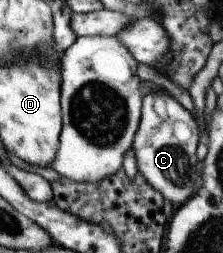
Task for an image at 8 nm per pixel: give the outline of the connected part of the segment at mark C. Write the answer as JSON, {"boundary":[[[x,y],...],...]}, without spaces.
{"boundary":[[[152,92],[144,97],[143,116],[133,143],[138,168],[148,184],[164,193],[164,198],[172,200],[177,207],[196,196],[204,184],[203,165],[196,156],[200,135],[192,112],[188,112],[172,96],[166,92]]]}

